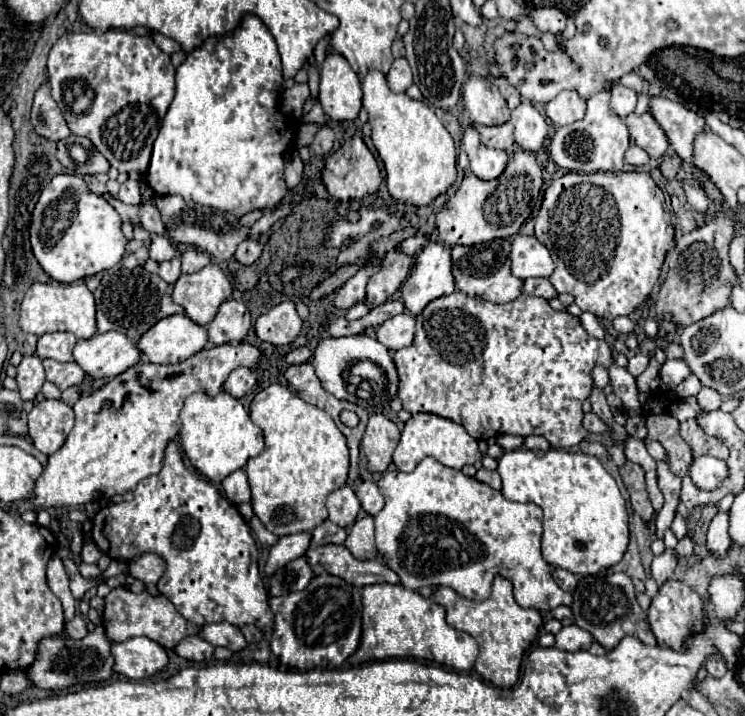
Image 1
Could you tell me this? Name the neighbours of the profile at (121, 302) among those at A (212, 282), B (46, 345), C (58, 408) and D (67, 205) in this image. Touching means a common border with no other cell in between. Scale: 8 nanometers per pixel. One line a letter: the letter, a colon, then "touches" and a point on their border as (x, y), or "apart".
A: touches (176, 302)
B: apart
C: apart
D: touches (110, 268)

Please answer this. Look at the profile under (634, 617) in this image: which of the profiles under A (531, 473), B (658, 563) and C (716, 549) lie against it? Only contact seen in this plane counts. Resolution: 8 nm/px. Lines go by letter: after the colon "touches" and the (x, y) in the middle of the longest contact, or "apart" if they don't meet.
A: touches (594, 573)
B: apart
C: apart

